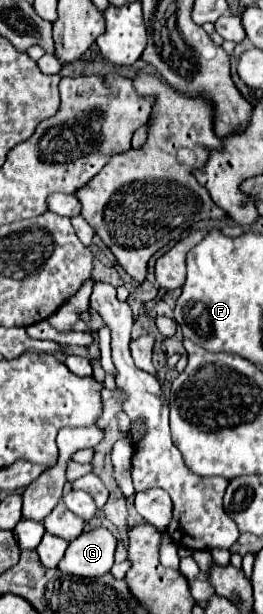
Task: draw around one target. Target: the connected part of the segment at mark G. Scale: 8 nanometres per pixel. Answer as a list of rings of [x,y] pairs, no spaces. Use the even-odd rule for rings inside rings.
[[[105,527],[81,533],[69,543],[59,569],[75,577],[101,577],[113,567],[115,545],[115,535]]]

